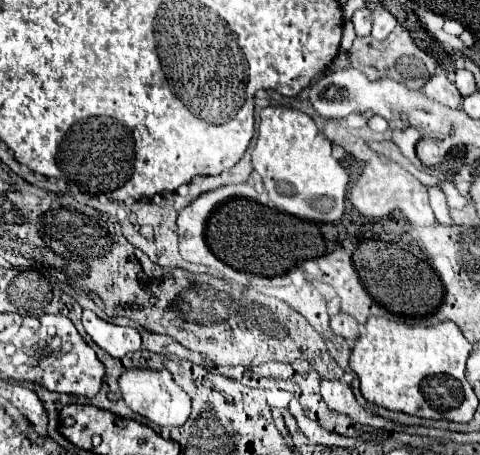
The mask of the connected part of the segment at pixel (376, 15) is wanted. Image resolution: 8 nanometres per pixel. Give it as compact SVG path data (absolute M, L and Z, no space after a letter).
M374 8L372 10L372 36L376 40L384 40L394 28L396 28L396 18L384 10L384 8Z

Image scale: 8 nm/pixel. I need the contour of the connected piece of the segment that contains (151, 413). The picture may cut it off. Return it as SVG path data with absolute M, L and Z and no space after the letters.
M128 368L120 374L118 388L126 406L161 427L182 426L190 416L190 396L172 380L172 374L168 370Z

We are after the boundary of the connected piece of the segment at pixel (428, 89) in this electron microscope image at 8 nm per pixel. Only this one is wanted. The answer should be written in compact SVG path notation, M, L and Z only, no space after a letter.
M442 74L432 76L430 82L424 86L424 92L428 94L428 98L432 98L444 106L450 106L450 108L462 106L462 96L460 96L458 88L452 82L448 82L448 78Z

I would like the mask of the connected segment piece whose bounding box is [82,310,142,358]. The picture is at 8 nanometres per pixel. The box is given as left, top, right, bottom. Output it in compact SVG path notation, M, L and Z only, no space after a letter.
M84 310L82 324L86 334L114 358L122 358L128 352L136 352L142 348L142 340L136 328L124 328L104 322L92 310Z

